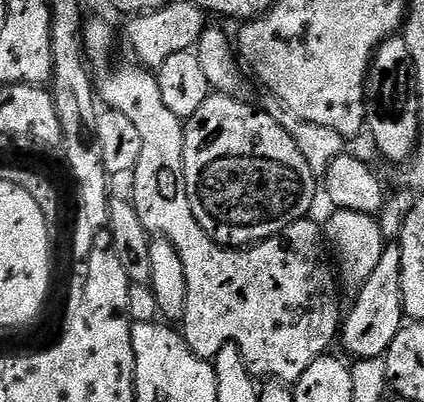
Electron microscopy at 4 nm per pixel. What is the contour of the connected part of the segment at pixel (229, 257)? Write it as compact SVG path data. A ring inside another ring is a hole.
M134 62L131 63L125 64L124 67L115 67L112 71L105 72L103 80L98 80L97 95L102 102L103 99L107 102L104 104L110 110L117 113L125 113L125 117L129 117L129 121L133 121L133 125L137 125L137 129L141 132L141 161L137 161L133 172L135 188L129 192L129 198L134 203L137 209L137 217L141 217L141 225L145 225L148 235L168 239L177 249L177 253L181 253L181 265L185 265L185 281L187 282L187 311L181 320L183 340L187 342L189 349L193 349L193 353L197 353L197 357L208 361L214 360L215 354L226 343L235 343L239 346L240 351L242 351L243 359L247 362L247 368L250 369L252 376L260 377L259 375L267 375L263 377L271 381L282 381L288 385L295 384L301 377L301 373L305 373L305 369L309 369L309 365L313 365L313 361L317 361L317 357L328 354L332 350L331 342L334 339L336 342L337 336L341 331L341 311L339 315L339 291L341 292L341 287L337 282L337 271L333 266L333 259L329 254L328 244L325 242L324 228L320 224L318 227L313 221L314 218L308 217L306 219L299 219L295 223L290 223L283 230L281 237L265 239L263 242L254 244L246 249L228 249L220 247L219 244L213 242L207 236L206 226L199 223L197 217L193 217L193 209L189 205L189 193L185 185L185 153L183 152L184 120L177 118L166 107L165 100L161 97L161 85L158 78L148 68L142 65L136 65Z

